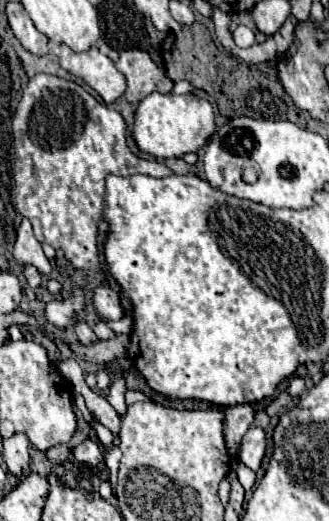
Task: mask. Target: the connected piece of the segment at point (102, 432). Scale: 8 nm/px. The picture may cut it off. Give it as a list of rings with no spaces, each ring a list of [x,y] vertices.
[[[89,422],[89,428],[95,430],[95,434],[99,438],[99,444],[109,452],[113,448],[113,434],[103,424],[99,424],[99,422]]]

